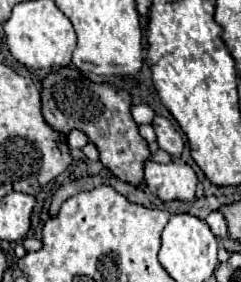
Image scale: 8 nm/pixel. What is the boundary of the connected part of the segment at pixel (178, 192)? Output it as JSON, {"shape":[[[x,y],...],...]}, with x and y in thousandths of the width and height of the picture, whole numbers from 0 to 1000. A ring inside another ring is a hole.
{"shape":[[[759,571],[701,578],[602,578],[602,642],[627,684],[643,684],[668,713],[809,713],[817,621],[793,585]]]}

